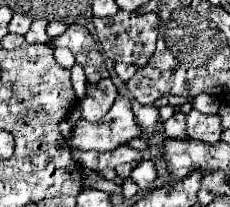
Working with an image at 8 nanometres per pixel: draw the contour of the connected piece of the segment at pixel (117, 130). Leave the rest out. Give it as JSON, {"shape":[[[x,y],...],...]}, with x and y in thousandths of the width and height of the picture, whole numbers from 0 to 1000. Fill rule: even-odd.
{"shape":[[[513,454],[496,512],[435,589],[400,599],[374,580],[339,580],[322,609],[322,657],[304,686],[287,686],[287,705],[339,715],[339,725],[470,734],[609,657],[617,657],[617,628],[583,580],[565,464]]]}

